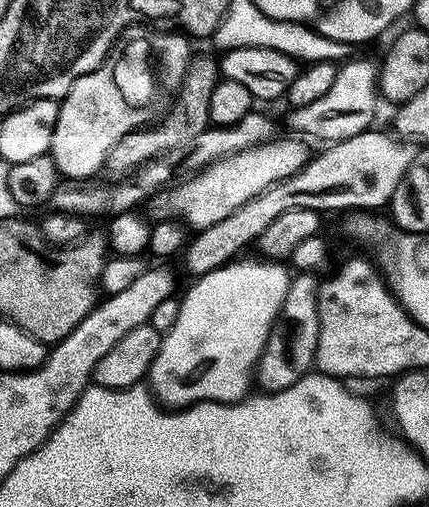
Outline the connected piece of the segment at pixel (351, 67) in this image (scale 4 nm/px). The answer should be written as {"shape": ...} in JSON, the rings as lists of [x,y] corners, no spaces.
{"shape":[[[356,58],[347,61],[339,69],[336,82],[332,84],[332,89],[327,96],[305,108],[289,111],[290,114],[286,118],[287,128],[296,133],[292,133],[293,135],[322,140],[326,142],[324,144],[347,142],[366,133],[375,125],[378,102],[380,103],[379,69],[376,62],[356,60]]]}

